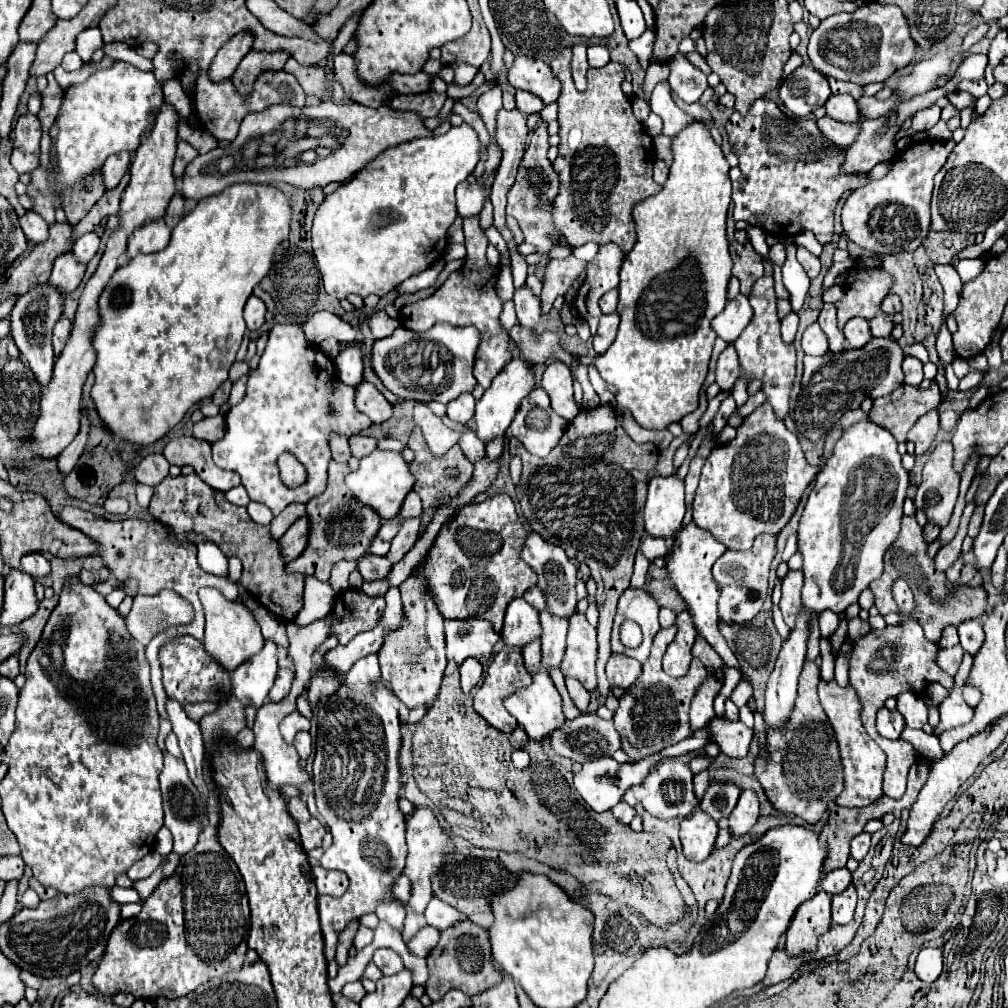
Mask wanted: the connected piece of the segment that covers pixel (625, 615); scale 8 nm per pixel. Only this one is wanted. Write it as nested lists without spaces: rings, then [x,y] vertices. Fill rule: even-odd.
[[[628,588],[621,595],[617,604],[617,615],[613,621],[611,634],[611,645],[613,645],[613,653],[625,653],[635,657],[639,663],[645,663],[649,657],[649,649],[653,643],[655,633],[659,631],[659,621],[657,621],[657,613],[659,613],[659,605],[647,595],[642,589]],[[631,619],[635,621],[641,631],[643,631],[643,643],[637,649],[627,651],[629,647],[625,647],[619,639],[619,627],[622,620]]]

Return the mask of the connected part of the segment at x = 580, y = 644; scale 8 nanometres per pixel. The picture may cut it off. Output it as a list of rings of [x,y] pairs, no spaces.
[[[577,613],[569,619],[567,651],[561,661],[561,673],[565,677],[579,679],[589,691],[593,691],[597,687],[595,661],[597,661],[595,627],[589,625],[585,615]]]

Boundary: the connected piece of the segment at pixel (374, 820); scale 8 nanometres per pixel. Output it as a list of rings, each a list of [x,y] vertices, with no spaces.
[[[367,655],[353,665],[339,691],[317,713],[315,801],[333,835],[333,845],[323,853],[321,865],[325,869],[339,869],[349,877],[345,895],[318,897],[327,961],[335,959],[337,937],[351,921],[375,913],[381,899],[395,899],[391,887],[405,867],[405,819],[397,807],[401,791],[401,769],[397,763],[401,747],[399,705],[401,701],[381,681],[377,655]]]

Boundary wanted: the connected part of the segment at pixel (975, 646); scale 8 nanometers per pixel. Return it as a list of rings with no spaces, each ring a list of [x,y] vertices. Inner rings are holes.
[[[963,621],[959,627],[959,645],[969,653],[969,655],[977,655],[977,651],[981,649],[983,645],[983,639],[985,639],[985,633],[983,633],[983,627],[979,621]]]

